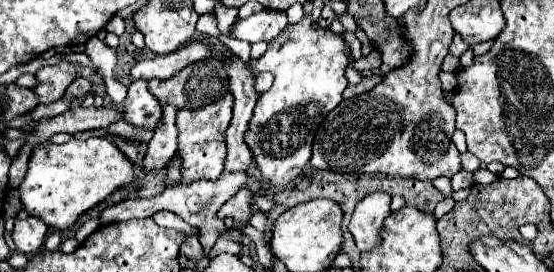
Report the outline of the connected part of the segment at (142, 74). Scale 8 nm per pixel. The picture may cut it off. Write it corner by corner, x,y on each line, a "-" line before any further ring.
195,41
195,43
189,43
189,45
185,45
183,49
171,53
171,55
163,55
163,57
153,57
153,59
139,61
129,71
129,79
131,79
131,83
135,79
147,79
147,81
159,79
159,81
167,81
177,71
181,71
187,65
191,65
191,63
195,63
199,59
205,59
209,55
211,55
211,51
203,43

